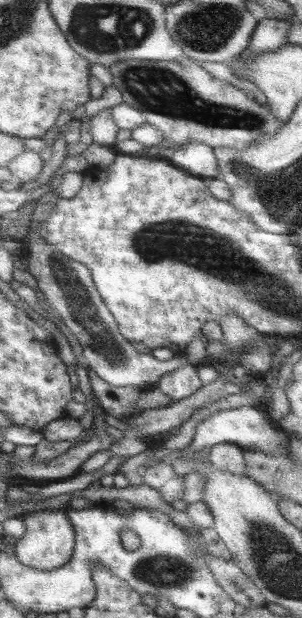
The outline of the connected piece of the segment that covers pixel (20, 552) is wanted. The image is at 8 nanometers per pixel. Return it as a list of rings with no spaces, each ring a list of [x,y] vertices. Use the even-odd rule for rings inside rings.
[[[51,509],[28,512],[22,515],[27,524],[27,532],[18,541],[17,557],[27,566],[39,570],[53,570],[69,563],[76,548],[76,527],[65,511]]]

